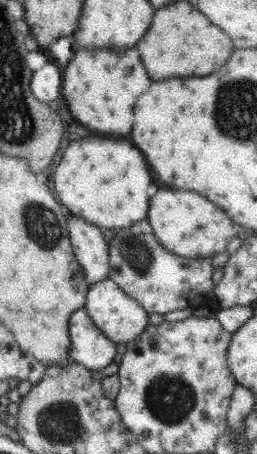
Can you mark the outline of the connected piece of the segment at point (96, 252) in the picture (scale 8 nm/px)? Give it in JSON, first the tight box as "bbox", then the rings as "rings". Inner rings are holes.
{"bbox":[67,218,109,285],"rings":[[[68,218],[67,232],[75,258],[84,273],[84,280],[91,285],[109,278],[108,242],[103,237],[103,230],[82,218]]]}

